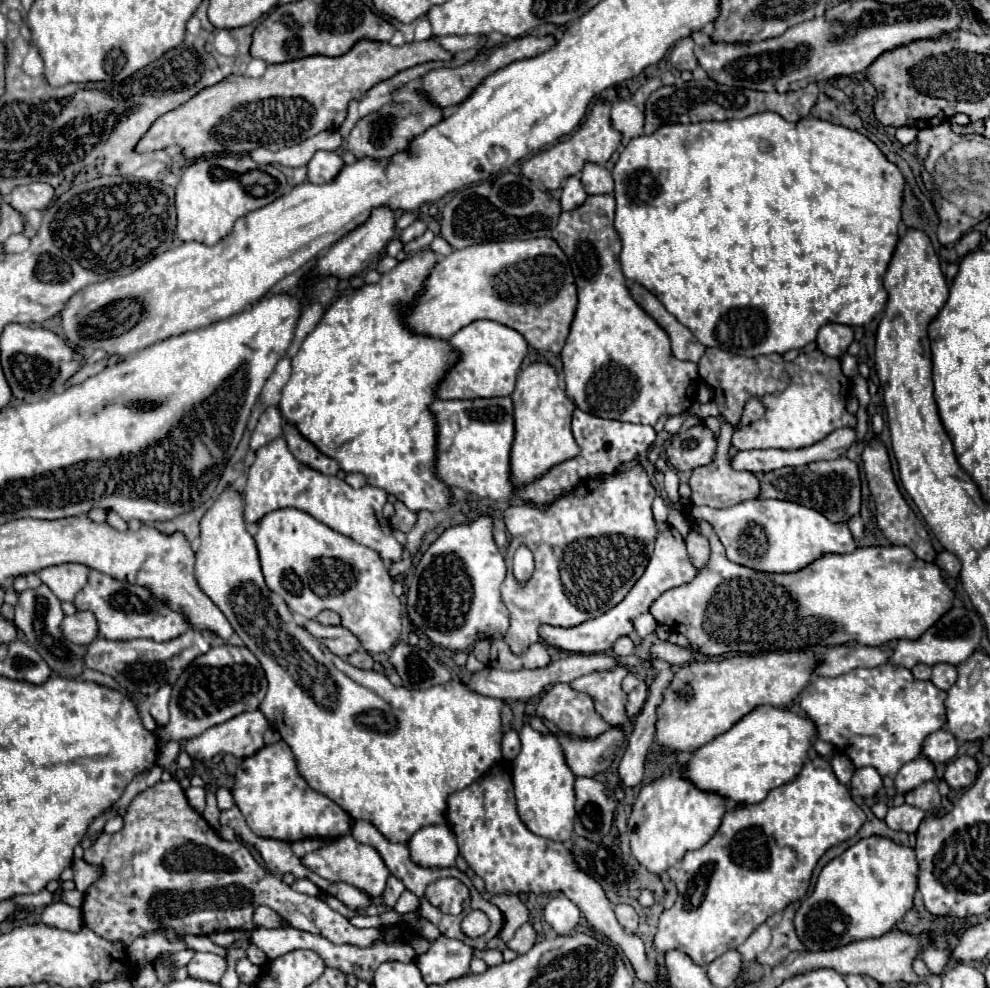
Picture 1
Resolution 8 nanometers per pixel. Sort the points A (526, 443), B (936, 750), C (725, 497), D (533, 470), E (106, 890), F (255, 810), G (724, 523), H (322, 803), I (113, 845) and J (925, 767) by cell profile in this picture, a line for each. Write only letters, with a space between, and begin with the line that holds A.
A D
B
C
E I
F H
G
J

